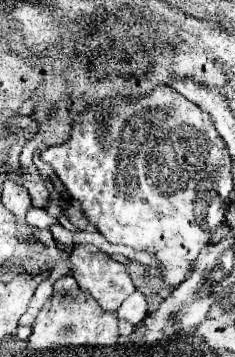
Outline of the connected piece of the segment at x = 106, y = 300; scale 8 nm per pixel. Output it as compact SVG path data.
M76 245L72 247L70 261L74 265L74 279L78 285L90 293L90 297L104 309L104 311L116 311L122 301L134 291L134 283L130 275L126 273L126 267L114 259L110 259L106 253L102 253L94 245Z

